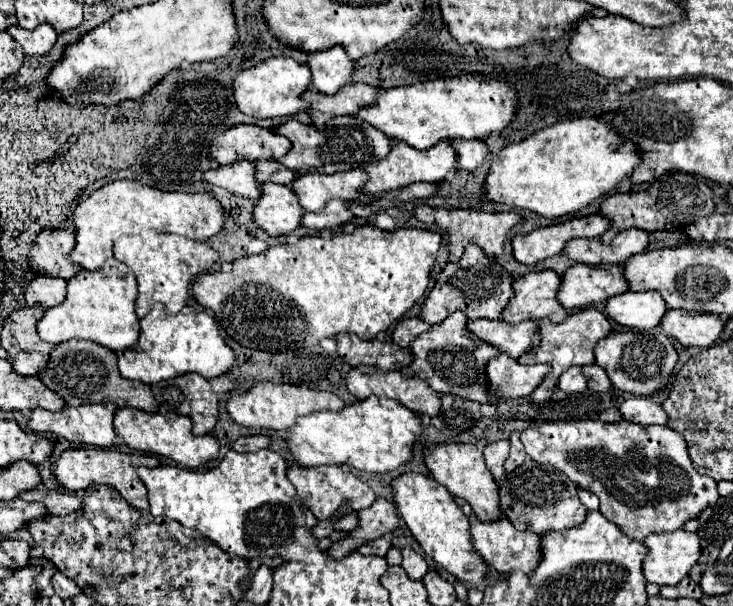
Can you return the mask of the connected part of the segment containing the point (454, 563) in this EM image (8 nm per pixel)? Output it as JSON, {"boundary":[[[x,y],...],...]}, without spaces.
{"boundary":[[[406,472],[394,478],[390,486],[394,494],[394,504],[400,510],[404,524],[410,528],[412,536],[416,538],[424,554],[430,556],[448,574],[456,576],[460,582],[468,586],[482,582],[488,566],[484,564],[484,560],[480,560],[480,556],[472,548],[468,536],[470,522],[454,502],[452,494],[446,490],[446,486],[436,482],[432,476],[424,476],[416,472]]]}

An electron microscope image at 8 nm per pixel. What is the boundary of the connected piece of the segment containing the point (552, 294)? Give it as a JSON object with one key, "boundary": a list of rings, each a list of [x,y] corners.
{"boundary":[[[532,270],[512,282],[514,296],[502,312],[502,320],[516,324],[524,320],[548,318],[550,322],[560,322],[568,314],[556,300],[556,288],[560,286],[560,276],[552,270]]]}

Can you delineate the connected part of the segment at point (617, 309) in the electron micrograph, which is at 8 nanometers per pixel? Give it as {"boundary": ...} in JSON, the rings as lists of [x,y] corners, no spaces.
{"boundary":[[[624,292],[606,300],[608,316],[630,330],[650,330],[658,326],[666,310],[658,292]]]}

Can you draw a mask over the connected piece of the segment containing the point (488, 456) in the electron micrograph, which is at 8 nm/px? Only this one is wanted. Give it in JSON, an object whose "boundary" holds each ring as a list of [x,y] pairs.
{"boundary":[[[498,440],[498,442],[492,442],[484,448],[486,466],[492,472],[496,482],[500,482],[500,478],[504,476],[504,460],[508,458],[508,448],[510,448],[508,440]]]}

